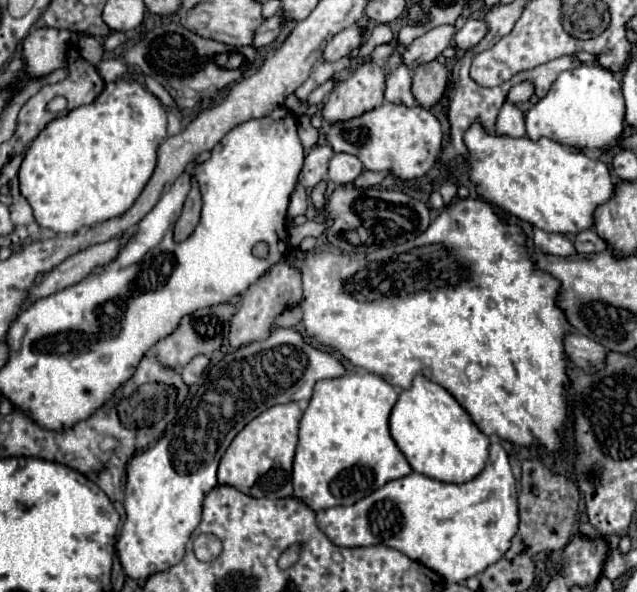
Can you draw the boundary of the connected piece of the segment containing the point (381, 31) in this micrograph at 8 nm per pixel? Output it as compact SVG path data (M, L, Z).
M375 25L375 27L367 33L367 37L363 39L363 45L361 45L361 49L359 49L359 59L361 59L361 61L369 59L371 51L373 51L377 45L387 44L389 41L392 41L391 29L389 29L389 27Z

